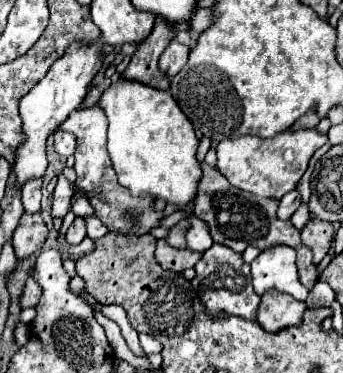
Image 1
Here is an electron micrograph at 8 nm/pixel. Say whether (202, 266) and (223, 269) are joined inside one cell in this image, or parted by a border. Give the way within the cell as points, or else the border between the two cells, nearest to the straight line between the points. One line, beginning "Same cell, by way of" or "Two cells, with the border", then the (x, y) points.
Same cell, by way of (201, 268), (208, 270)

